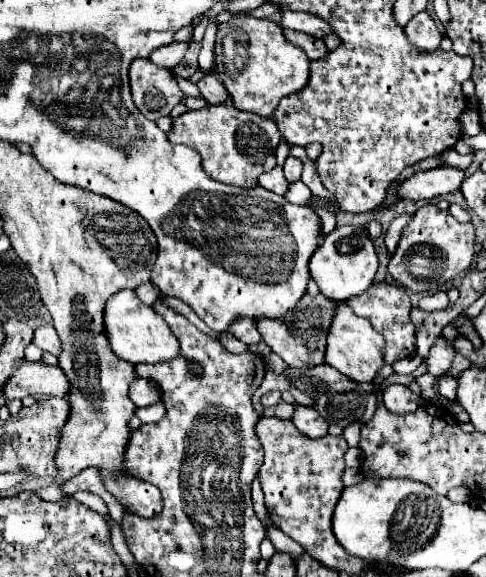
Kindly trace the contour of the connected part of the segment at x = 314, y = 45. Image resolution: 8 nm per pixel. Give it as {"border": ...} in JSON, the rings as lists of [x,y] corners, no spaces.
{"border":[[[283,28],[283,34],[291,44],[301,46],[301,50],[307,54],[309,60],[319,60],[327,54],[327,48],[325,48],[323,40],[319,40],[319,38],[313,38],[309,34],[301,34],[301,32],[293,32],[293,30],[285,30],[285,28]]]}

